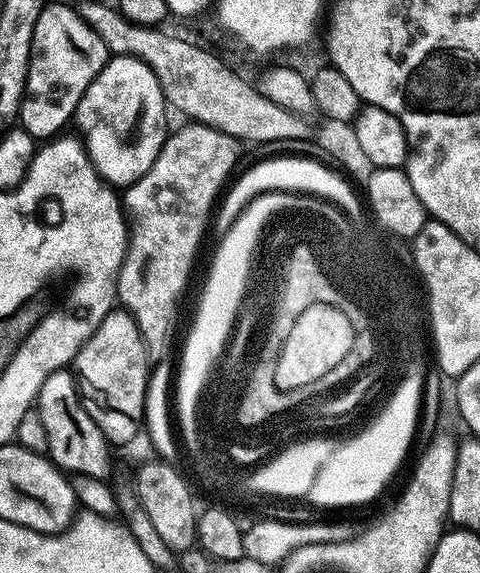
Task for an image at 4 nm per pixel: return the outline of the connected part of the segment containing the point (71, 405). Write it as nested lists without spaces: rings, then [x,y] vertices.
[[[62,369],[47,377],[35,400],[35,409],[43,417],[43,425],[47,428],[48,458],[62,471],[73,475],[86,475],[92,479],[110,478],[109,470],[113,467],[113,459],[109,456],[111,444],[99,429],[99,425],[95,425],[95,421],[87,413],[79,394],[78,380],[72,370]]]

